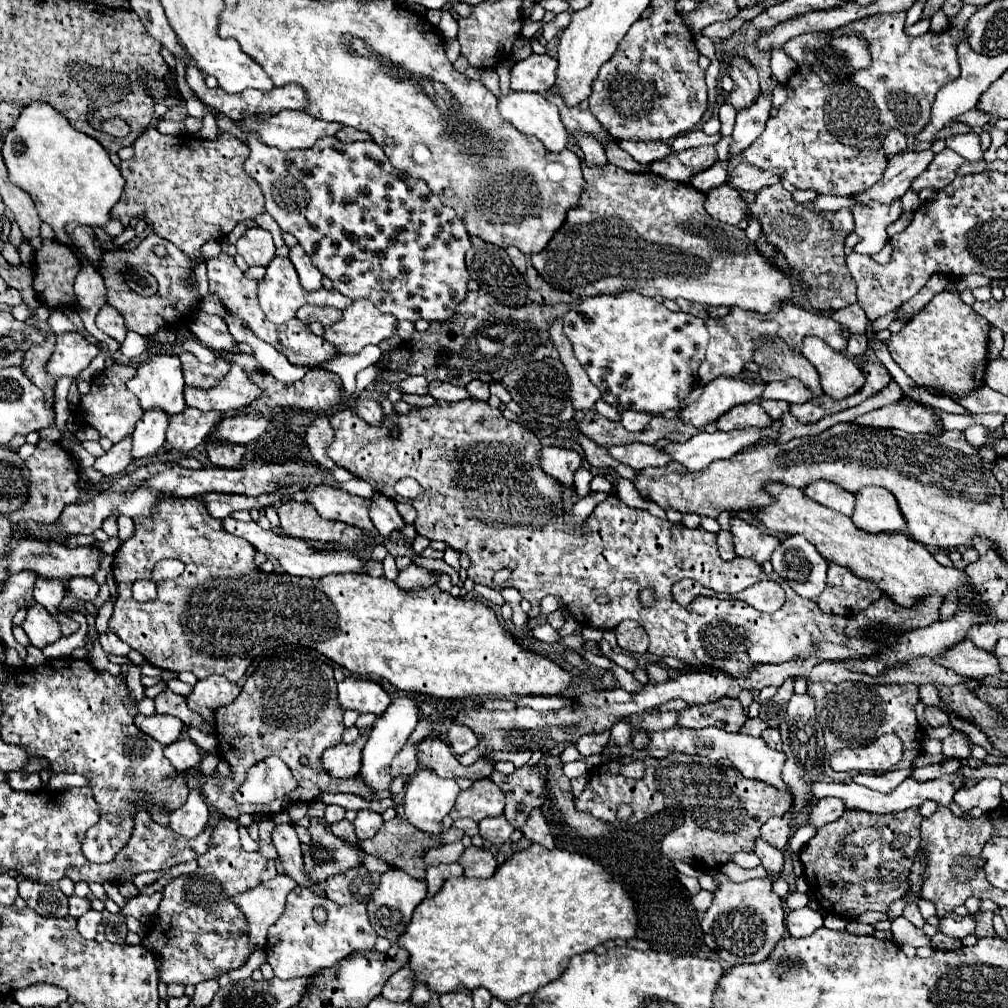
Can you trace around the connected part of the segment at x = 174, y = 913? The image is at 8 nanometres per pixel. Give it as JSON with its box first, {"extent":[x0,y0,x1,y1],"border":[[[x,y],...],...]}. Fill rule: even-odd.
{"extent":[142,817,276,985],"border":[[[224,817],[212,833],[208,853],[198,859],[198,869],[192,875],[172,879],[164,887],[156,921],[142,939],[142,945],[158,957],[160,981],[166,985],[198,985],[232,969],[240,969],[252,955],[252,947],[248,943],[248,923],[244,921],[244,913],[240,913],[240,907],[232,897],[270,881],[276,875],[274,861],[262,857],[258,851],[248,853],[242,849],[238,825]],[[216,881],[222,887],[218,901]]]}

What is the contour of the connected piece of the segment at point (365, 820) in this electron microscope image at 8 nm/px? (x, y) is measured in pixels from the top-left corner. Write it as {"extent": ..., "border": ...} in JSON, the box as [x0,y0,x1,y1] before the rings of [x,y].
{"extent":[354,809,384,839],"border":[[[362,809],[358,811],[358,817],[354,819],[354,827],[356,827],[356,835],[358,839],[368,839],[368,837],[374,837],[380,829],[380,825],[384,823],[382,815],[376,813],[376,811],[370,811],[370,809]]]}

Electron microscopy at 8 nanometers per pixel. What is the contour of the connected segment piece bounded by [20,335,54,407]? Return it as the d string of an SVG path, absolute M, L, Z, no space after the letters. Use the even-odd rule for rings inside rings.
M54 335L50 337L50 341L46 345L28 349L28 353L24 353L24 361L20 365L24 369L24 373L42 389L46 403L50 407L54 405L54 383L52 383L52 377L44 371L44 365L46 365L48 355L52 355L52 349L54 349Z

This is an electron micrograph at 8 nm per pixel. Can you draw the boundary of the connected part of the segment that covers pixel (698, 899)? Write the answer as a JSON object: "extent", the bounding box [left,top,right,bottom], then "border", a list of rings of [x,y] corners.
{"extent":[692,891,712,911],"border":[[[700,891],[698,895],[694,895],[692,897],[692,903],[694,903],[694,907],[696,907],[696,911],[706,911],[708,907],[710,907],[710,903],[712,903],[712,893],[708,893],[708,891]]]}

